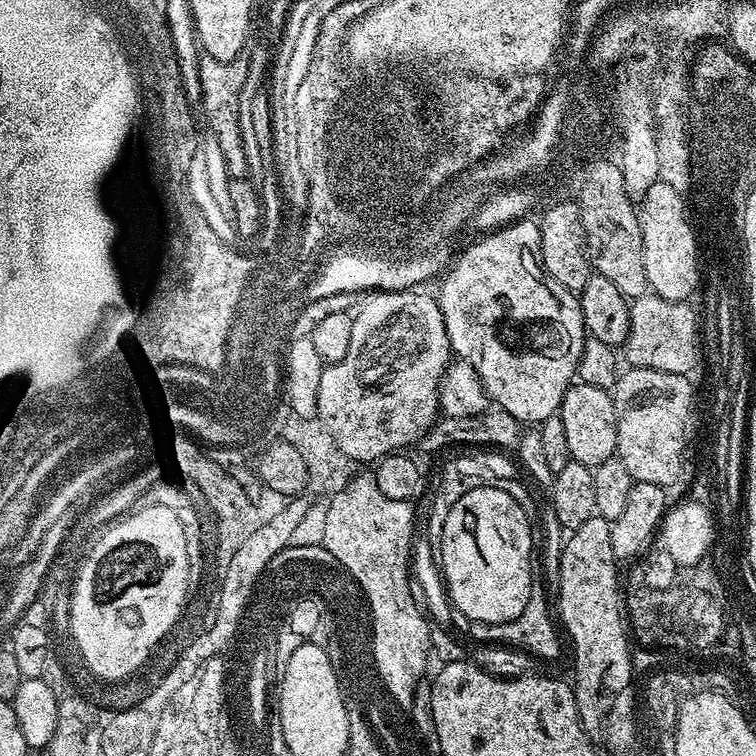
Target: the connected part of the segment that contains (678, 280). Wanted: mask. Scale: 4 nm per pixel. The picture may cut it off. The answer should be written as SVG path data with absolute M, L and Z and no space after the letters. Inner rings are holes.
M657 182L650 186L642 199L638 215L649 289L667 300L687 301L696 283L701 283L702 264L697 259L697 233L690 225L684 224L680 206L671 188Z

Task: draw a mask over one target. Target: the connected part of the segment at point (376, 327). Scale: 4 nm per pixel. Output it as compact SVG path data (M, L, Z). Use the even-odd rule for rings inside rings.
M424 290L409 291L377 291L369 295L368 301L361 306L352 316L352 329L350 330L350 350L346 350L346 358L337 364L329 364L323 369L321 382L317 388L317 414L316 418L321 419L326 430L329 431L331 443L344 456L349 456L352 460L372 460L379 461L381 456L395 453L397 450L404 450L407 444L415 445L425 431L438 419L440 412L440 379L444 377L444 371L448 369L454 353L444 325L444 315L440 309L440 301L435 295L427 296ZM348 368L352 368L352 396L348 396Z

